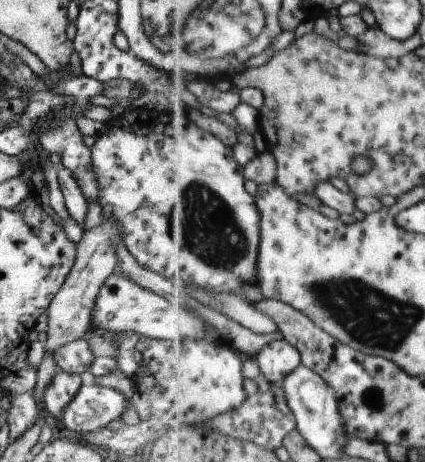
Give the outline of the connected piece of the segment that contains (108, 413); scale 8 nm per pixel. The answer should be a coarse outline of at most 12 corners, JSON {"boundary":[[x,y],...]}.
{"boundary":[[81,385],[58,426],[94,431],[121,416],[126,398]]}

